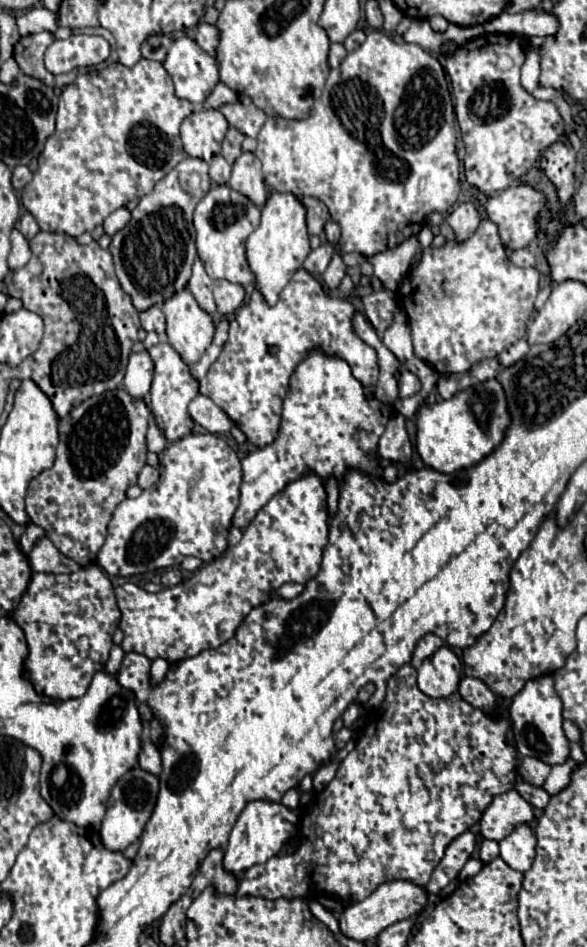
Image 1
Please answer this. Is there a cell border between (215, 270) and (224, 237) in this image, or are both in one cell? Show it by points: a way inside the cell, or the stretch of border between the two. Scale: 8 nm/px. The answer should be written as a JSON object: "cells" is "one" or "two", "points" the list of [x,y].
{"cells":"one","points":[[220,254]]}

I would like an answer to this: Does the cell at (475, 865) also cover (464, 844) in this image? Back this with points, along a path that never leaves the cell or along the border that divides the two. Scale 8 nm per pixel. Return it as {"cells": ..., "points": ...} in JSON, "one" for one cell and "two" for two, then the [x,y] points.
{"cells":"two","points":[[458,879],[461,869],[463,869],[465,863],[467,863],[467,861],[469,861],[469,859],[472,858]]}

